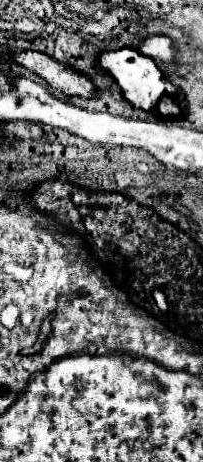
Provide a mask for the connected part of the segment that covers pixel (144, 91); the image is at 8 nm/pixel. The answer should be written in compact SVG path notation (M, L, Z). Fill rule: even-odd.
M122 48L122 50L114 50L114 52L100 52L96 56L96 66L102 68L104 72L108 72L114 82L120 86L124 98L134 106L134 108L142 108L146 112L152 112L152 114L158 114L158 100L164 96L164 94L180 94L164 76L162 72L158 70L158 66L154 64L152 58L148 56L142 56L138 54L138 50L134 48Z

